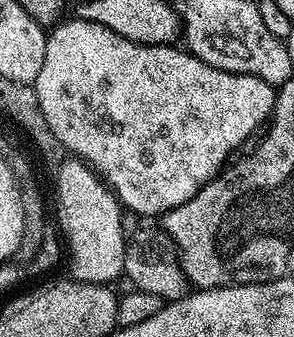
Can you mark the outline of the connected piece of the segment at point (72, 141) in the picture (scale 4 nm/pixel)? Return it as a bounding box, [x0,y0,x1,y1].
[34,16,277,216]

